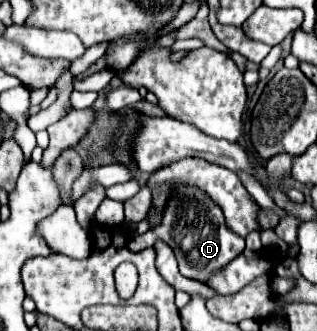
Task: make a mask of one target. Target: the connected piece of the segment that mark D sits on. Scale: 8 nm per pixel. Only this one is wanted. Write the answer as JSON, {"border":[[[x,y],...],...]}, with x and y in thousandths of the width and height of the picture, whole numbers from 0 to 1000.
{"border":[[[612,565],[568,571],[562,589],[549,589],[549,601],[530,607],[511,674],[454,710],[416,716],[404,728],[404,752],[435,758],[435,752],[479,746],[498,722],[517,728],[524,740],[536,740],[536,752],[549,758],[568,825],[580,837],[618,843],[631,855],[656,855],[669,825],[707,813],[732,782],[744,782],[770,758],[770,722],[751,716],[744,704],[732,704],[707,680],[707,650],[700,650],[694,625],[681,625],[656,589],[644,589],[637,577],[625,577]]]}

